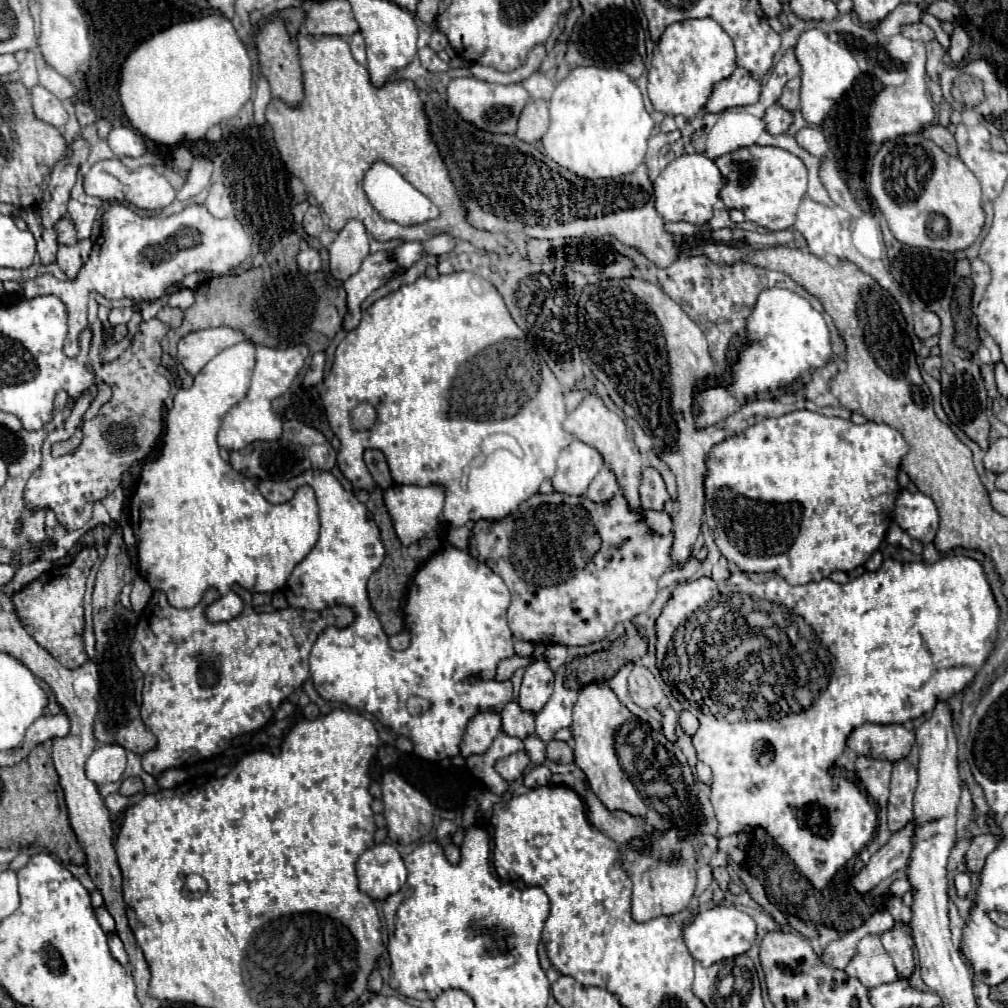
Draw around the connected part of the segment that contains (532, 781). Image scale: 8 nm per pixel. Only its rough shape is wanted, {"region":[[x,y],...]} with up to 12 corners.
{"region":[[536,765],[524,775],[524,785],[532,789],[550,783],[552,771]]}

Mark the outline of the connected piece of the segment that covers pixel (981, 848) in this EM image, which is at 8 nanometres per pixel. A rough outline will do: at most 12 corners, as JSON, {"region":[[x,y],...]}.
{"region":[[986,833],[972,839],[966,867],[980,873],[986,857],[1000,845],[1000,837]]}

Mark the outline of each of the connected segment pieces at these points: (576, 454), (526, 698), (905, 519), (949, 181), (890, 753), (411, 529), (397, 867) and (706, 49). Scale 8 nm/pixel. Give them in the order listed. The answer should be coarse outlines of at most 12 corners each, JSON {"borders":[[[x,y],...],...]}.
{"borders":[[[578,439],[560,453],[554,491],[584,495],[604,459]],[[546,657],[526,667],[520,707],[536,713],[554,691]],[[902,489],[894,521],[930,543],[938,531],[934,501]],[[922,133],[886,141],[870,193],[892,235],[946,253],[986,223],[976,175]],[[864,723],[846,747],[888,761],[906,757],[914,733],[904,725]],[[392,485],[384,493],[404,545],[436,529],[444,485]],[[380,843],[360,855],[362,893],[384,901],[406,883],[394,845]],[[710,17],[672,23],[652,51],[648,97],[664,115],[704,111],[736,69]]]}

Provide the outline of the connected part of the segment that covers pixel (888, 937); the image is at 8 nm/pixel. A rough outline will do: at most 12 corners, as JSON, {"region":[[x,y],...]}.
{"region":[[898,923],[882,935],[900,977],[914,971],[912,937]]}

